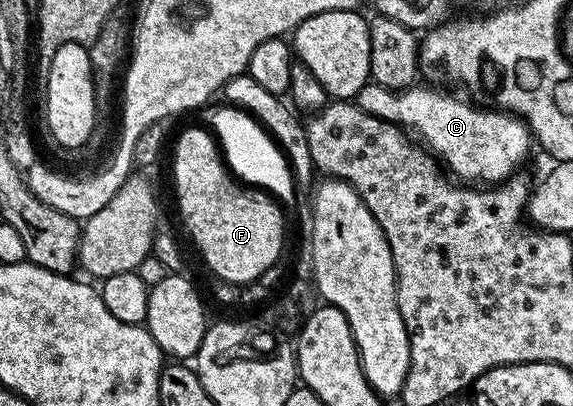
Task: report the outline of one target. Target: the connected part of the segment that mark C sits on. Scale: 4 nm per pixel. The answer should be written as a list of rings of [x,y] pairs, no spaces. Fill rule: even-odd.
[[[367,84],[360,88],[356,105],[364,112],[409,132],[463,183],[497,184],[505,182],[511,174],[519,173],[521,166],[518,165],[529,156],[532,147],[532,135],[525,122],[505,110],[483,108],[454,94],[457,93],[430,84],[415,84],[407,90],[389,90]]]

